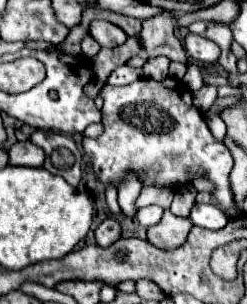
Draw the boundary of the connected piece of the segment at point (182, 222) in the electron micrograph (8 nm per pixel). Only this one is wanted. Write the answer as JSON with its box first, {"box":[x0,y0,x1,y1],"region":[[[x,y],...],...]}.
{"box":[148,210,192,250],"region":[[[166,210],[160,224],[148,228],[148,242],[160,250],[174,250],[186,242],[192,226],[190,218],[180,218]]]}

